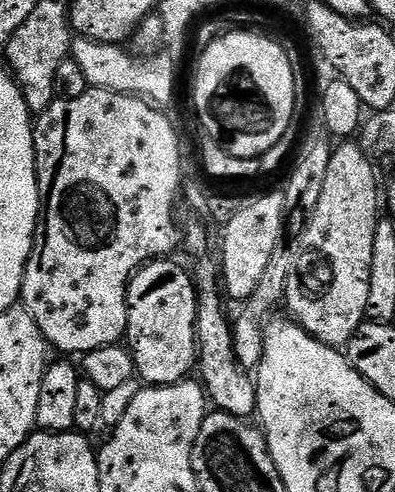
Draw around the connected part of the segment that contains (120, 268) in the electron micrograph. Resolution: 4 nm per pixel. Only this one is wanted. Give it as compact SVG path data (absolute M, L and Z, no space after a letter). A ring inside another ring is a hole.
M88 88L85 95L80 95L78 99L65 99L64 101L56 100L48 107L44 113L38 114L37 120L34 122L35 130L35 171L39 175L39 224L35 227L35 242L31 248L31 254L27 260L25 267L25 275L23 276L23 292L21 294L22 308L26 309L29 316L33 319L33 323L37 323L37 327L41 331L43 340L47 342L52 350L60 349L60 354L71 355L67 353L76 353L82 355L93 351L97 347L105 347L106 345L117 345L124 340L127 332L127 285L131 282L135 272L142 269L149 261L157 261L167 259L172 256L171 253L175 248L181 245L181 225L175 222L175 200L180 200L181 190L184 188L185 177L183 177L183 145L179 142L179 133L175 130L175 125L166 117L162 108L156 107L150 100L144 99L139 95L129 93L115 93L112 90Z

